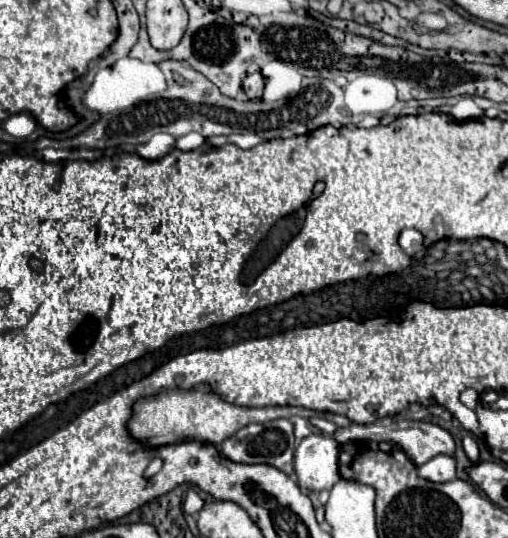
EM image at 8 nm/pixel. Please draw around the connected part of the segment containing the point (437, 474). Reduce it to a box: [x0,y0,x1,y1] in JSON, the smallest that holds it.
[419,455,457,483]

